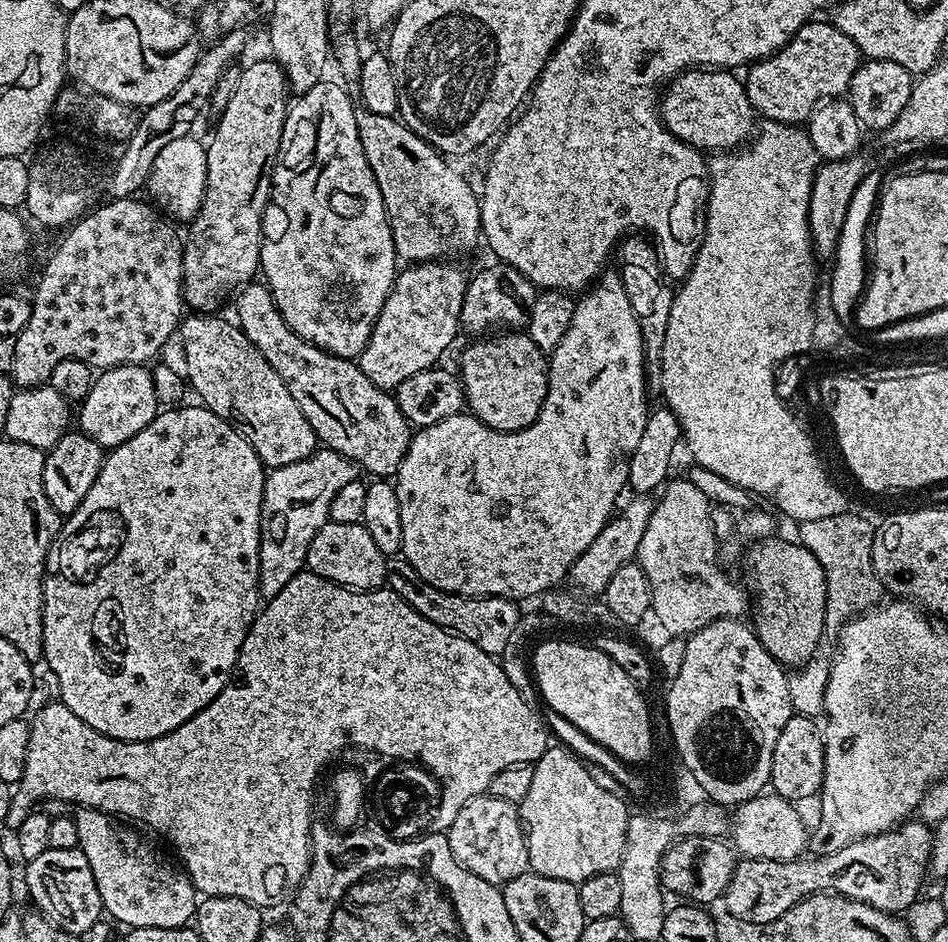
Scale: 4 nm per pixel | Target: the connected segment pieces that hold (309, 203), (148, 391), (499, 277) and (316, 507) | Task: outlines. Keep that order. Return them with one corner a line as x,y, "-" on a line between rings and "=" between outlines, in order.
325,78
318,81
318,83
316,83
314,86
310,86
310,90
306,90
303,94
297,95
295,99
291,101
288,113
284,119
284,125
282,126
280,149
276,155
276,164
272,168
272,188
268,191
268,204
264,207
264,217
262,218
262,234
260,235
260,272
262,273
263,283
267,284
269,290
272,292
272,301
276,303
276,309
278,309
282,314
282,318
290,326
290,330
294,330
294,334
298,334
302,339
304,339
306,342
310,342
314,346
325,348
328,352
333,352
335,356
356,358
359,357
360,352
366,346
366,342
374,330
374,322
378,318
378,314
382,310
382,306
386,302
386,298
390,294
392,284
396,280
396,273
398,271
398,257
396,254
396,247
394,246
392,231
390,230
388,215
386,214
384,203
382,202
382,194
378,190
378,182
374,178
374,170
370,170
370,162
366,162
366,154
362,150
362,141
358,138
358,122
356,121
357,105
354,103
354,100
352,104
351,98
348,97
347,90
343,88
345,85
343,83
340,84
335,84
331,78
=
123,364
113,368
105,368
95,377
90,394
79,401
79,431
86,433
94,442
98,442
105,450
122,446
138,430
150,426
156,417
158,401
156,387
152,381
152,372
142,364
=
492,262
489,268
473,275
466,286
466,294
462,298
462,314
460,327
476,338
497,330
520,330
528,323
528,311
534,306
534,298
538,289
536,285
509,264
=
324,446
310,453
302,462
278,466
264,477
262,514
260,515
260,549
258,550
258,578
261,597
271,598
290,582
308,563
310,542
314,534
329,523
330,502
346,482
358,479
357,465
342,454

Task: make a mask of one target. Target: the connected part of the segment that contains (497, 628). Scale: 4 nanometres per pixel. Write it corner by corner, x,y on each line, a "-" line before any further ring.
403,555
387,557
384,583
414,610
418,610
422,618
455,632
457,636
465,636
487,656
503,657
509,651
508,643
517,635
516,625
522,612
516,609
515,599
506,596
459,596
457,592
441,592
438,586
418,575

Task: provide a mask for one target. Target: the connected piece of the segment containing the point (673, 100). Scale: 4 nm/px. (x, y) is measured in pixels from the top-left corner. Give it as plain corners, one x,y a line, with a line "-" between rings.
690,68
668,81
662,92
662,99
658,104
660,119
684,144
701,150
735,150
745,143
753,135
752,116
754,109
750,98
744,89
744,80
735,71
717,70
715,68

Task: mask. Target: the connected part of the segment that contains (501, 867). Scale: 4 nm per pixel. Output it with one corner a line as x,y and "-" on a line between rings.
489,794
472,796
470,802
466,802
466,806
462,806
455,815
446,835
451,853
459,864
496,887
503,886
529,869
527,840
519,809
513,802

